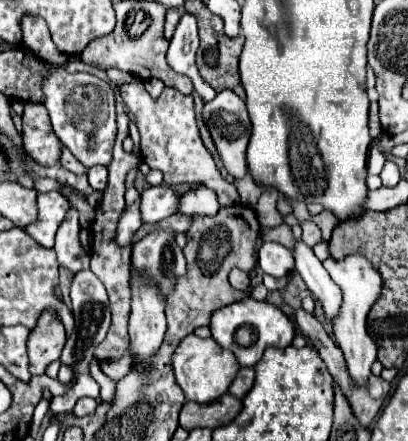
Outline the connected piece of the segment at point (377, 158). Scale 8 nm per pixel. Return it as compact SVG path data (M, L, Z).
M379 138L373 140L373 148L371 148L371 156L369 156L369 168L367 168L369 174L379 174L381 168L383 168L383 164L385 164L385 156L379 150L375 150L377 142L379 142Z

